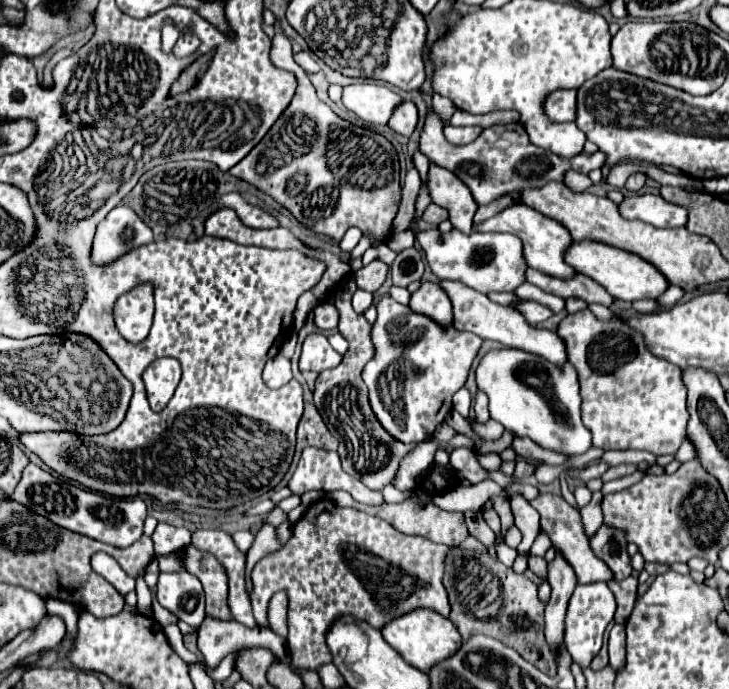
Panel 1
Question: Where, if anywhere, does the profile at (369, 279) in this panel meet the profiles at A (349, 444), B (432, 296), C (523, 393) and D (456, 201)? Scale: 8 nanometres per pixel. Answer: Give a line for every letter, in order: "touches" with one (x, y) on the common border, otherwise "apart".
A: touches (355, 280)
B: apart
C: apart
D: apart

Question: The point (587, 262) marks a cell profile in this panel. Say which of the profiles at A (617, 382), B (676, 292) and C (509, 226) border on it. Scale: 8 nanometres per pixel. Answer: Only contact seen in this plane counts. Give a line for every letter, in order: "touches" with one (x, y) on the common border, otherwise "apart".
A: apart
B: touches (664, 292)
C: touches (566, 262)

